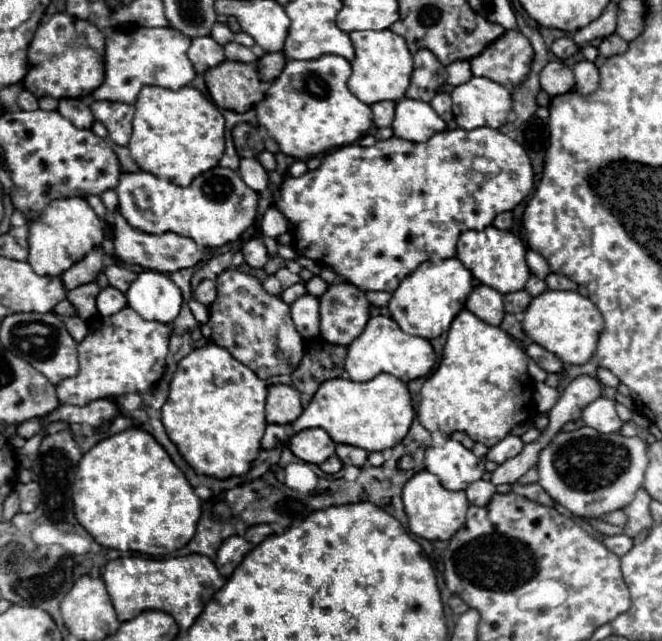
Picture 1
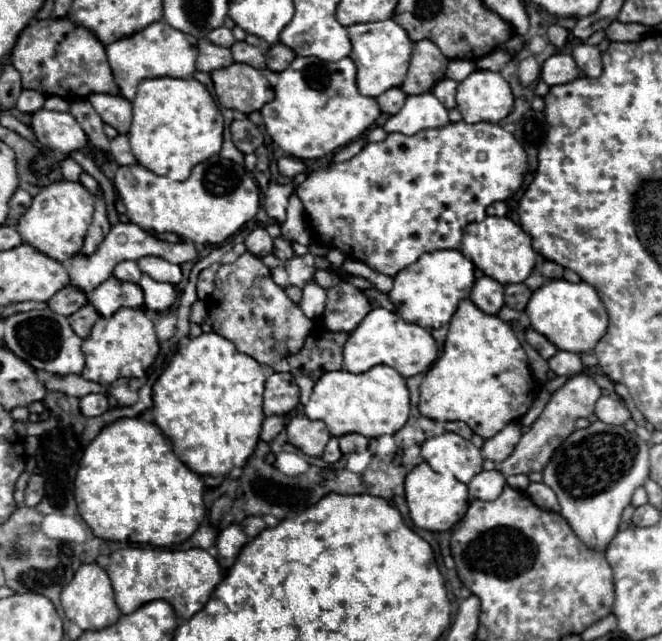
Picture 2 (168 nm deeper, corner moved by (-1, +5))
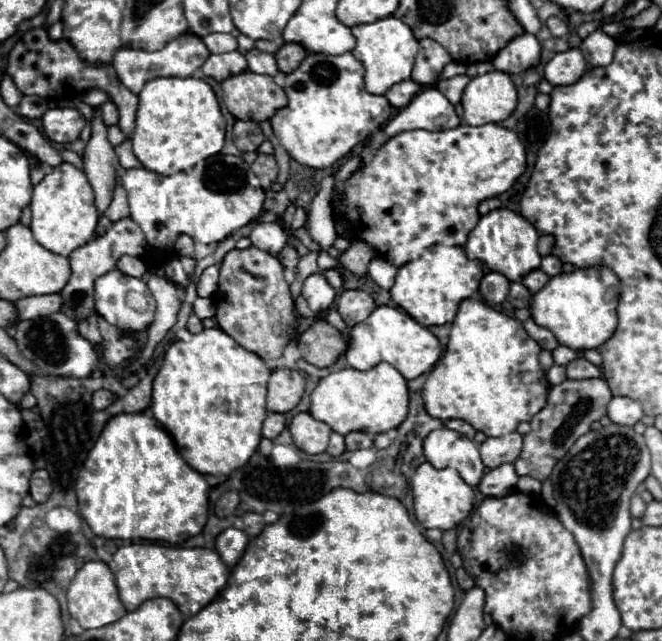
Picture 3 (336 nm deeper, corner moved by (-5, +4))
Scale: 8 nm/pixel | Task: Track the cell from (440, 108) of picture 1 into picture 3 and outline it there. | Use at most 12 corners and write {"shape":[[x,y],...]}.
{"shape":[[467,75],[437,83],[437,89],[457,105],[469,83]]}

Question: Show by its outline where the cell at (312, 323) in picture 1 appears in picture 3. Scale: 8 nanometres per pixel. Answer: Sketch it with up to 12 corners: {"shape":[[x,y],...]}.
{"shape":[[321,273],[303,283],[303,297],[315,315],[335,301],[335,289]]}

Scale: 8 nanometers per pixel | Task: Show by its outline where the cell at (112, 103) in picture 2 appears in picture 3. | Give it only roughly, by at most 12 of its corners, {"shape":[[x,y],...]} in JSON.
{"shape":[[113,101],[99,107],[105,125],[119,123],[119,111]]}

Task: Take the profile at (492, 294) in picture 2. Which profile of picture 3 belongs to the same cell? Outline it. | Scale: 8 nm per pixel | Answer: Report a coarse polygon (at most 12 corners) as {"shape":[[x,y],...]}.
{"shape":[[487,273],[479,293],[487,305],[505,301],[511,283],[501,273]]}

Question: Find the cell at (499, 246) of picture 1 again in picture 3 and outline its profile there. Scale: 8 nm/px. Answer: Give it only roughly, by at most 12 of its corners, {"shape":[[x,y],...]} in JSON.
{"shape":[[495,209],[469,233],[465,253],[521,281],[539,269],[537,229]]}

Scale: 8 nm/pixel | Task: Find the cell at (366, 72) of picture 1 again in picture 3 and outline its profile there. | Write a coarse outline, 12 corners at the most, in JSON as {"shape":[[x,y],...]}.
{"shape":[[401,19],[355,25],[365,89],[411,77],[419,41]]}

